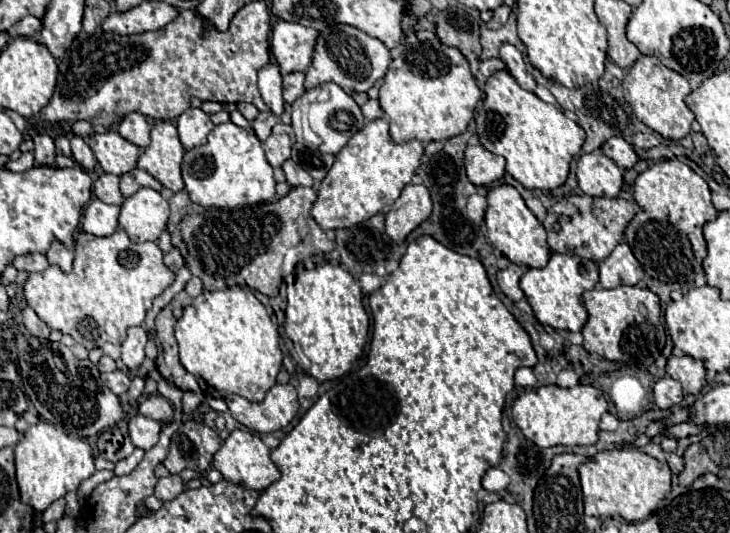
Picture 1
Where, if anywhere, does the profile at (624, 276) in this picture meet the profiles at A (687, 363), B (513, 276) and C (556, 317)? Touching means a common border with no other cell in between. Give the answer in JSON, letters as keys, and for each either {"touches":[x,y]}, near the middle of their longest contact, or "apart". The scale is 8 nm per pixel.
{"A":"apart","B":"apart","C":{"touches":[598,274]}}

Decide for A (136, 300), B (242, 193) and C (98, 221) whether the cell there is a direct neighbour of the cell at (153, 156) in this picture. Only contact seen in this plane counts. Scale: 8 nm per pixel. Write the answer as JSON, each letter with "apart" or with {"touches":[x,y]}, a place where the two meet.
{"A":"apart","B":{"touches":[181,171]},"C":"apart"}

